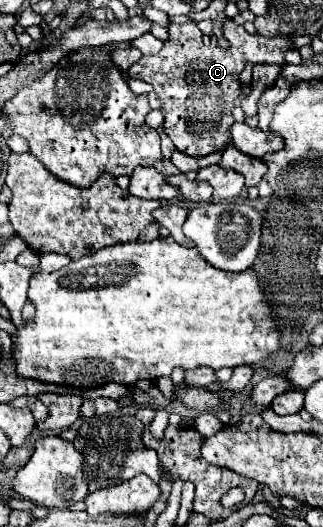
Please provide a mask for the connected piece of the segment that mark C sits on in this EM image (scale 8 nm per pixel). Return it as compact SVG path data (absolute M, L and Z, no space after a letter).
M229 18L223 24L223 34L231 42L229 50L221 50L215 36L209 36L209 44L205 44L197 22L169 24L169 40L161 52L143 56L127 72L131 78L141 78L153 84L165 116L165 134L189 156L205 156L227 146L229 128L233 124L231 110L235 98L241 94L239 74L245 70L245 64L277 64L279 68L285 68L285 54L295 48L289 36L267 38L249 34Z

